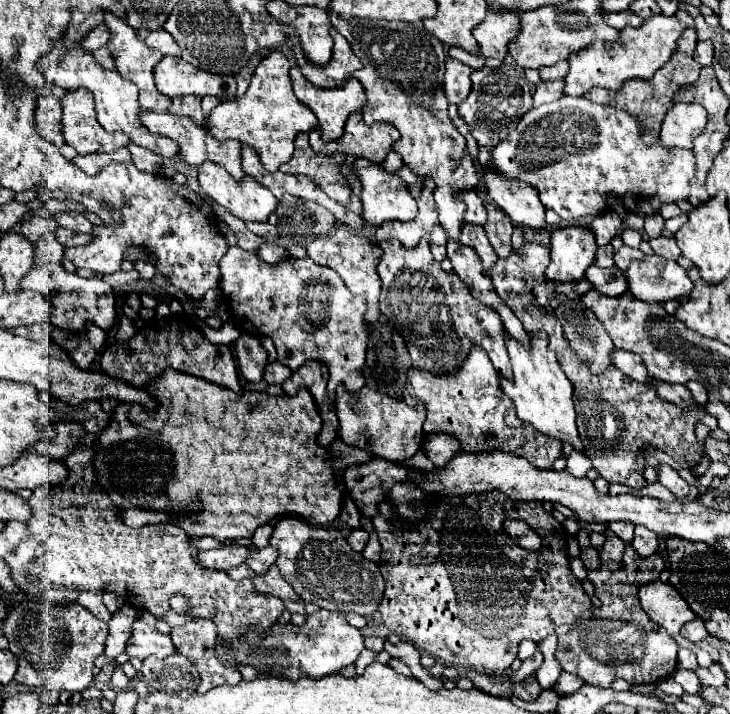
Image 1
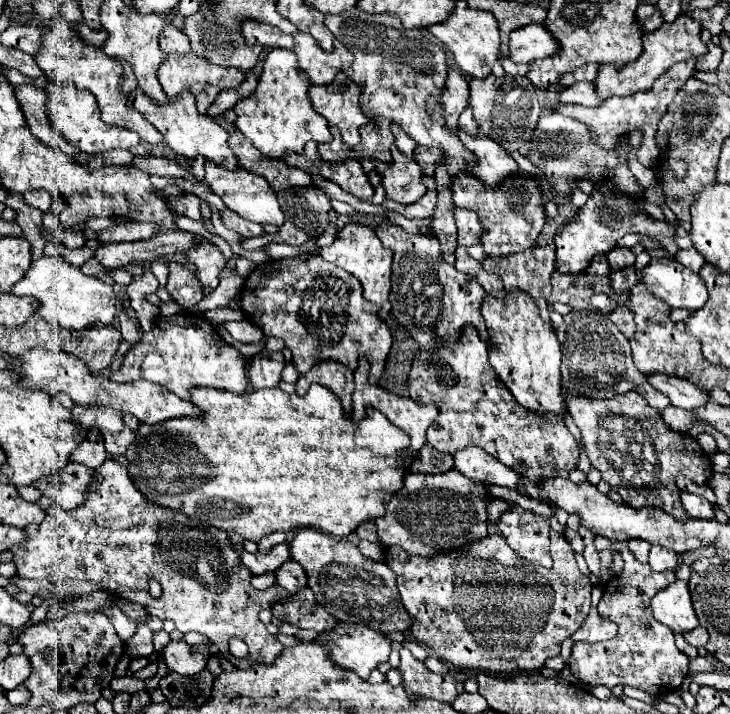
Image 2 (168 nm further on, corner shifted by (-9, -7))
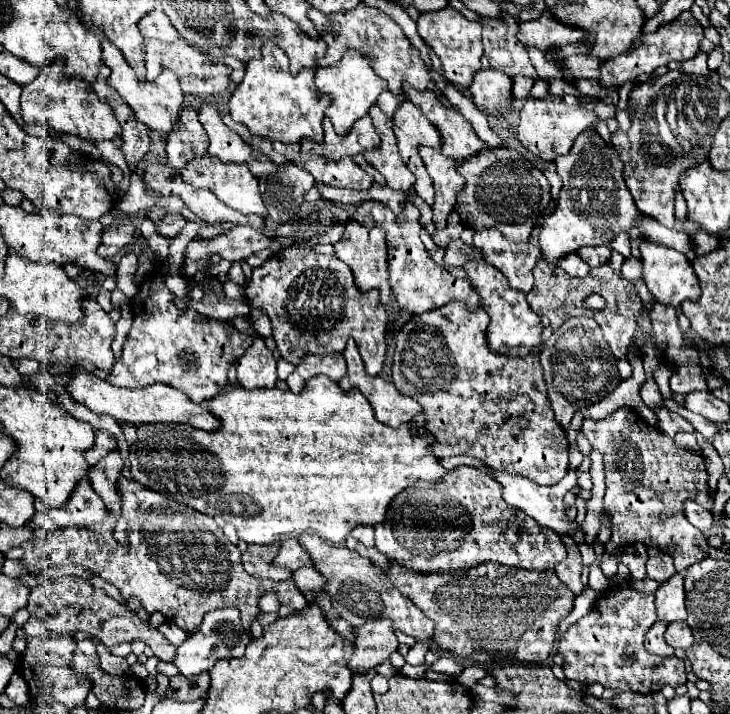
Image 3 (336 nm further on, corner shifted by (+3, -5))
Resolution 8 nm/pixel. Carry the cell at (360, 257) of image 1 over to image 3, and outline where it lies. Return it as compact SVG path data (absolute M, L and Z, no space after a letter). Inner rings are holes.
M350 220L346 224L346 232L344 232L342 240L334 244L334 254L352 268L356 286L362 292L378 288L382 304L390 302L392 290L390 290L390 282L388 282L388 250L386 250L386 234L382 228L364 228L356 220Z

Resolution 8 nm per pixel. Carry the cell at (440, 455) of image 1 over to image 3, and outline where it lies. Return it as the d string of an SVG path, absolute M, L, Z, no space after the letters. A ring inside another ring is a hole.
M494 470L494 480L502 484L502 498L510 504L516 506L520 510L524 510L528 516L532 516L540 526L546 526L550 530L554 530L558 536L570 536L576 544L582 544L586 538L584 528L578 524L578 520L570 520L564 512L564 494L576 486L576 472L568 472L558 484L554 486L540 486L536 482L530 482L528 478L522 476L512 476L512 474L502 474L498 470Z

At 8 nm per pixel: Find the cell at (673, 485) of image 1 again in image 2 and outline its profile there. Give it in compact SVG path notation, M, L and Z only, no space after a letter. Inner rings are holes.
M686 490L680 492L680 498L682 498L682 504L684 504L684 510L688 512L688 516L696 516L696 518L714 518L714 510L712 510L712 504L698 496L698 494L690 494Z

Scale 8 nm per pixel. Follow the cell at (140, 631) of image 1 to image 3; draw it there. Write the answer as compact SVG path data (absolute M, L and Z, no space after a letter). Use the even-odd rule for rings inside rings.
M236 608L214 610L214 612L208 612L204 616L204 622L200 624L198 632L188 636L184 640L184 644L178 646L178 656L176 656L174 664L180 668L180 672L184 676L196 676L196 674L200 674L204 670L210 670L216 660L244 658L244 650L246 650L248 642L250 642L250 636L248 636L246 628L242 626L240 610L236 610Z

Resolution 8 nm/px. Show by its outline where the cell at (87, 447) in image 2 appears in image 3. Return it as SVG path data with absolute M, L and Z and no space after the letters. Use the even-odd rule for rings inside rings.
M98 430L96 432L96 440L94 440L94 446L86 452L86 462L96 466L108 452L116 450L118 444L116 444L116 438L112 434L108 434L106 430Z

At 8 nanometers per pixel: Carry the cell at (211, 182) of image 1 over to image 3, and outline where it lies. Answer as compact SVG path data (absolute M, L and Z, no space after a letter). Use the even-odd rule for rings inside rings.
M204 154L200 158L190 160L182 170L180 176L184 178L184 182L194 184L196 188L208 188L210 192L214 192L226 206L232 206L234 210L242 212L242 214L256 214L256 216L266 216L266 206L260 198L260 190L258 190L258 180L252 176L252 172L248 170L246 164L232 164L232 162L220 162L216 156Z

